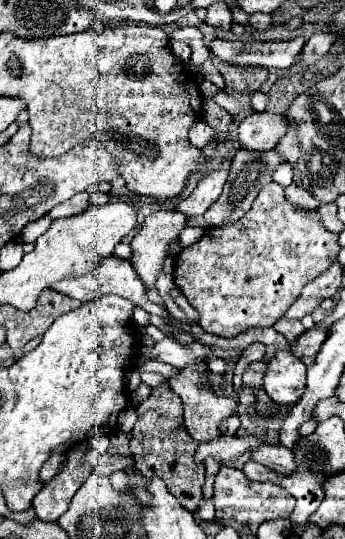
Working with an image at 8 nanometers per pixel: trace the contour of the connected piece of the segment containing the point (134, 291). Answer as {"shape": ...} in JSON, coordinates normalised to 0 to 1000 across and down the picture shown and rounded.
{"shape":[[[333,475],[304,479],[304,482],[287,490],[287,497],[281,497],[275,505],[252,508],[252,512],[235,512],[235,516],[188,516],[188,519],[177,519],[177,523],[165,523],[165,527],[148,527],[142,534],[148,534],[148,538],[165,538],[165,542],[177,542],[177,545],[188,545],[188,549],[206,549],[206,553],[217,553],[217,557],[235,557],[235,560],[281,557],[281,553],[310,549],[310,545],[339,545],[339,549],[351,549],[351,553],[380,557],[391,568],[414,571],[414,575],[432,579],[432,583],[455,583],[455,586],[478,586],[478,583],[484,583],[467,568],[443,564],[443,560],[426,553],[426,538],[420,538],[409,516],[397,512],[397,505],[386,501],[386,494],[380,494],[368,482],[345,482],[345,479],[333,479]]]}

